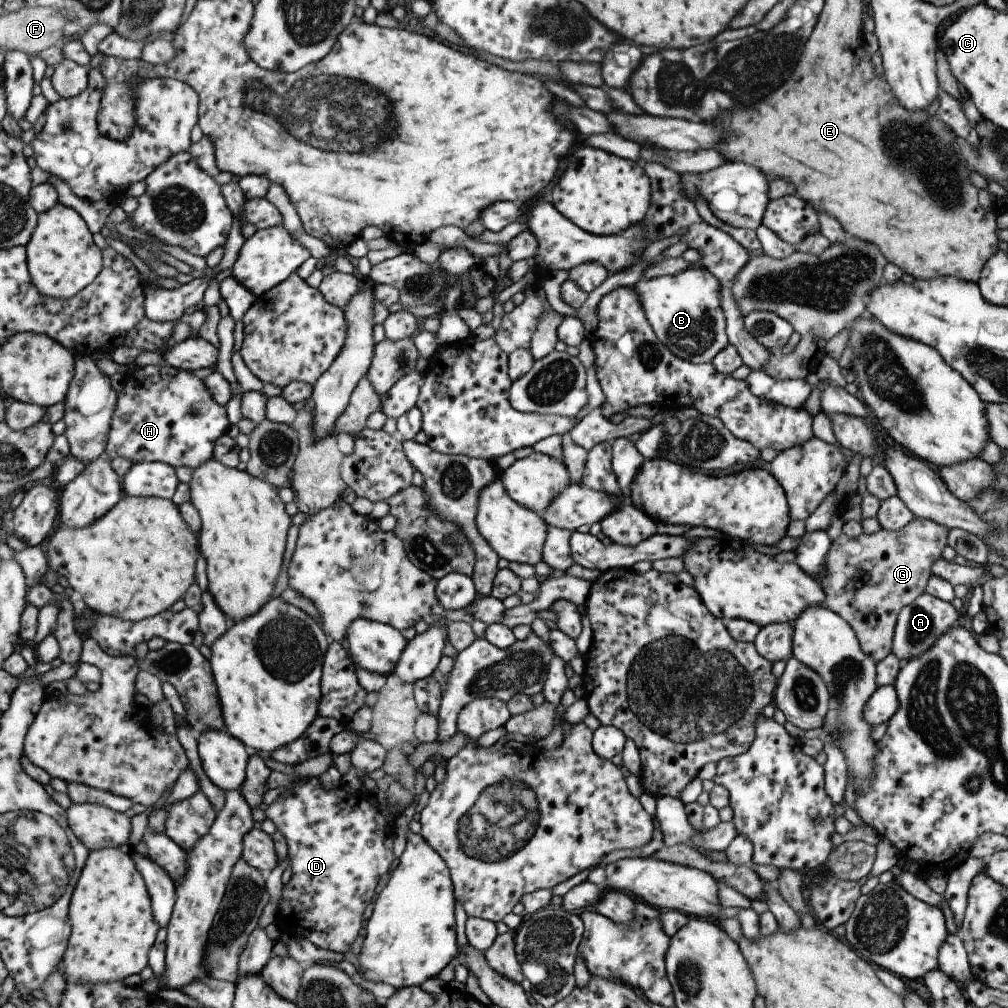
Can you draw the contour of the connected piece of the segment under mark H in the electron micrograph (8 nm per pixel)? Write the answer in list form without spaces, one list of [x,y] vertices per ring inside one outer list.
[[[149,365],[125,375],[122,391],[112,416],[106,454],[134,463],[161,461],[173,468],[197,468],[207,463],[215,451],[216,440],[230,424],[225,407],[218,405],[207,385],[191,371],[169,365]]]

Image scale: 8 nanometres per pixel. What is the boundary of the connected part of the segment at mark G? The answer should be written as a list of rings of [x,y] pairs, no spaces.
[[[913,517],[899,531],[875,527],[869,534],[862,532],[853,538],[842,532],[830,541],[817,582],[825,593],[823,606],[840,616],[852,628],[861,650],[876,663],[892,650],[892,634],[901,608],[924,592],[927,579],[931,575],[931,563],[941,558],[941,549],[946,545],[946,532],[944,526]]]

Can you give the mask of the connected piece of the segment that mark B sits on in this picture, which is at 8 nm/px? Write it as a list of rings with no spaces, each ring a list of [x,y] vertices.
[[[691,263],[674,275],[639,279],[632,284],[644,317],[659,343],[672,355],[690,363],[709,363],[728,343],[720,305],[720,282],[701,264]]]

